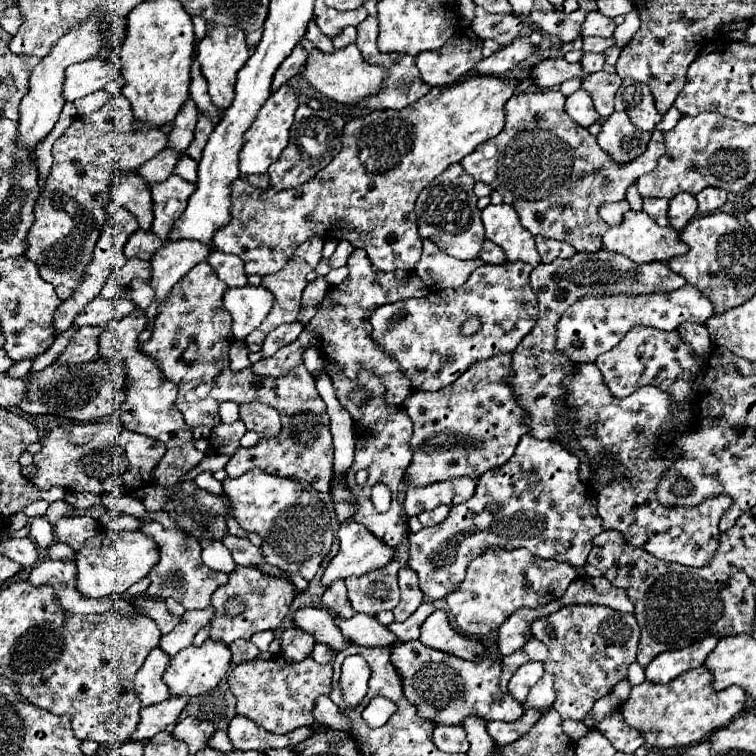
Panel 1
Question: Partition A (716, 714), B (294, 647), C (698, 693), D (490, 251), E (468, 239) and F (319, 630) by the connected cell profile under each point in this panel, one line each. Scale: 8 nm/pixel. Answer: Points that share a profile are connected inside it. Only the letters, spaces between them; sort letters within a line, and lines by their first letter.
A C
B
D
E
F

